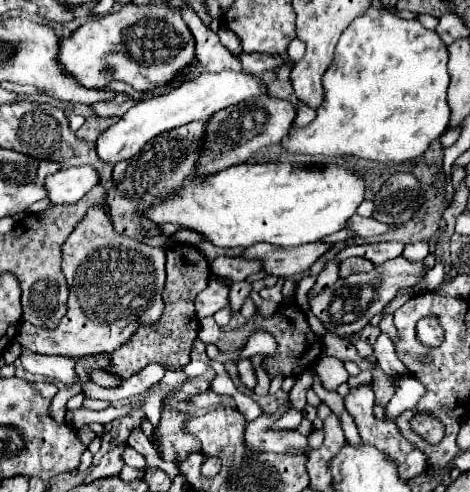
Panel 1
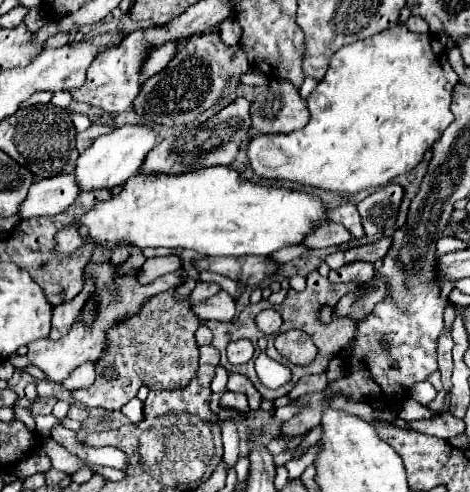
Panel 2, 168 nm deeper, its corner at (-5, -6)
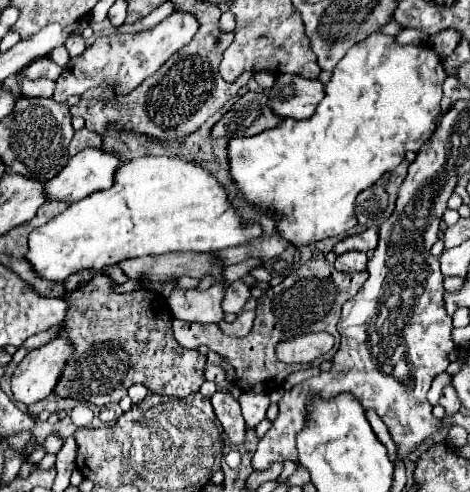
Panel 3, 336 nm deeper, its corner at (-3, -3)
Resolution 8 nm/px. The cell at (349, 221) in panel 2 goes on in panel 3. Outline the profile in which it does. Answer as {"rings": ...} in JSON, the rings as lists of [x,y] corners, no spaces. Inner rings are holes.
{"rings":[[[381,31],[373,33],[371,37],[355,43],[347,53],[345,57],[335,65],[335,69],[331,71],[331,79],[329,83],[325,85],[325,97],[323,101],[317,105],[315,113],[305,119],[305,121],[281,121],[277,127],[273,129],[267,129],[255,137],[237,137],[235,141],[229,141],[229,159],[231,159],[231,175],[233,175],[233,181],[237,183],[237,189],[243,193],[243,197],[255,205],[261,205],[261,207],[271,207],[275,209],[277,213],[283,215],[281,223],[279,223],[279,233],[291,241],[293,245],[305,245],[305,243],[313,243],[313,241],[321,241],[321,239],[327,239],[327,237],[335,237],[339,233],[345,233],[353,227],[357,227],[357,217],[355,217],[355,197],[375,185],[387,171],[393,171],[403,159],[405,159],[405,153],[407,151],[419,151],[423,147],[423,143],[429,141],[429,137],[433,135],[433,131],[437,129],[437,117],[441,115],[441,97],[443,97],[443,91],[441,91],[441,85],[445,81],[445,69],[443,69],[443,61],[433,53],[433,49],[429,45],[399,45],[395,41],[395,37],[389,37]]]}

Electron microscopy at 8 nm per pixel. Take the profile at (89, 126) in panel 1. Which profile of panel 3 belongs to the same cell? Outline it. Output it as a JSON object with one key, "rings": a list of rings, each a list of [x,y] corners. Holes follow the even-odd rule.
{"rings":[[[83,127],[83,129],[75,131],[75,137],[73,137],[71,145],[69,145],[69,153],[75,155],[85,147],[101,147],[101,141],[103,141],[103,137],[97,131],[89,131],[89,129]]]}

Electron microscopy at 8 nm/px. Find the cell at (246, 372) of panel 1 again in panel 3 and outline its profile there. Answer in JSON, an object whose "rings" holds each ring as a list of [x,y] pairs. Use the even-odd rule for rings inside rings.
{"rings":[[[217,391],[211,397],[211,405],[215,409],[215,415],[217,415],[223,431],[231,439],[231,443],[243,445],[247,427],[245,427],[245,421],[243,421],[243,415],[241,415],[241,407],[239,407],[237,399],[233,395],[229,395],[227,391]]]}

